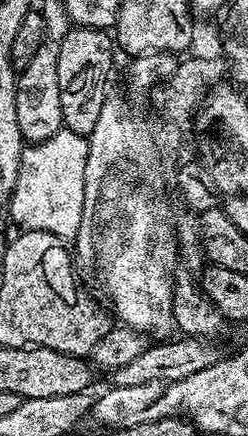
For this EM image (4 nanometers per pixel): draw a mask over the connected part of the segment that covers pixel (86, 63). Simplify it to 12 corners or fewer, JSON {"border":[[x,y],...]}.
{"border":[[73,26],[58,49],[67,130],[87,137],[110,94],[114,39]]}

